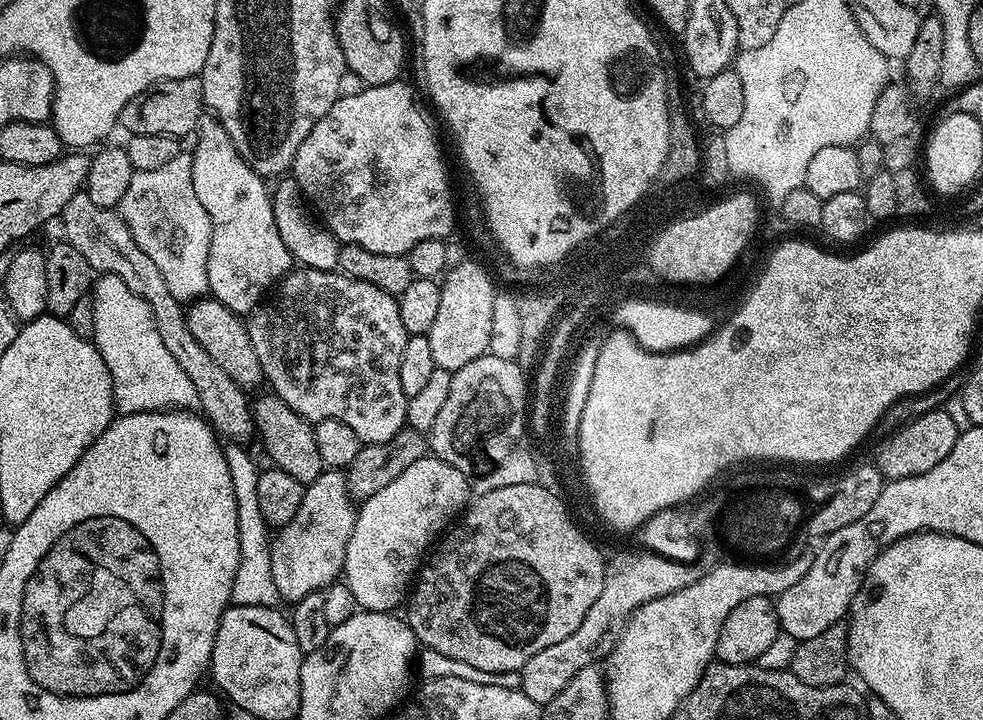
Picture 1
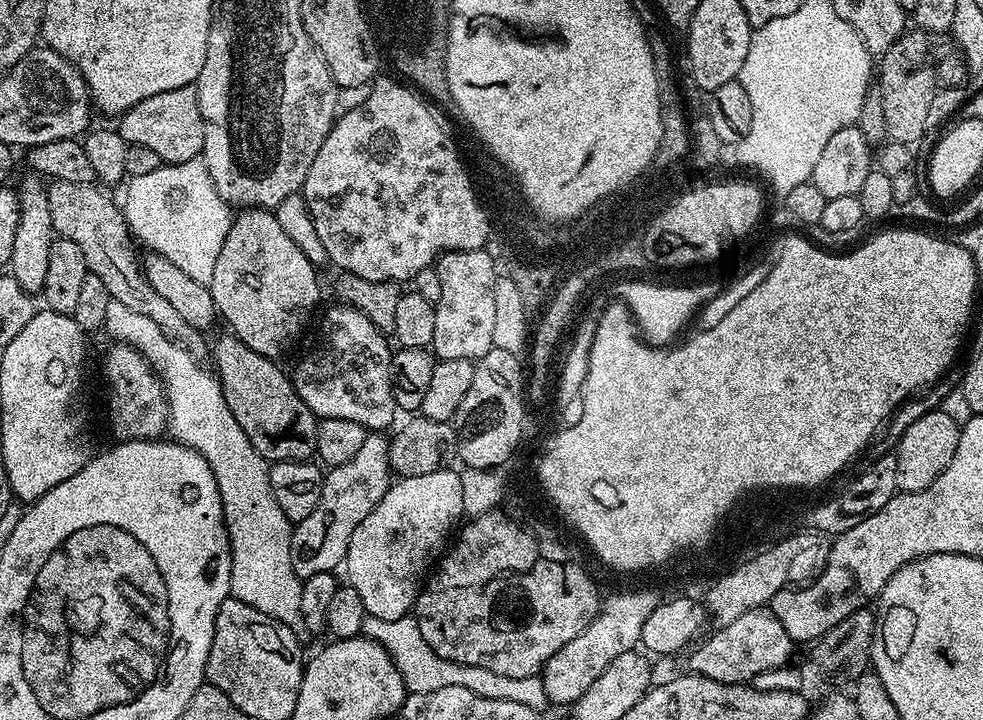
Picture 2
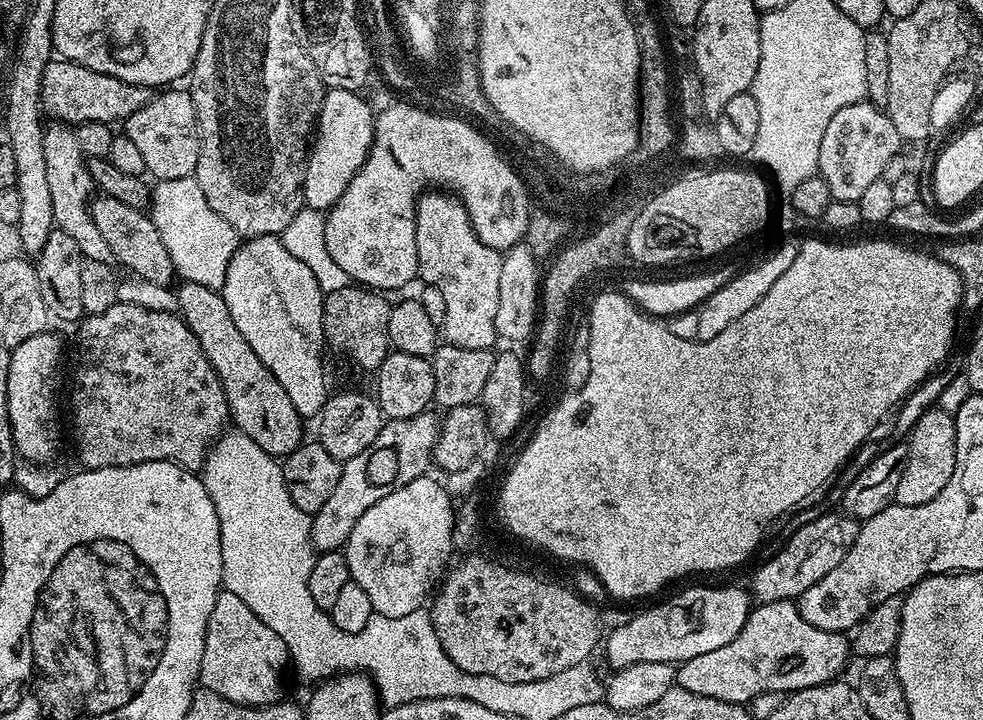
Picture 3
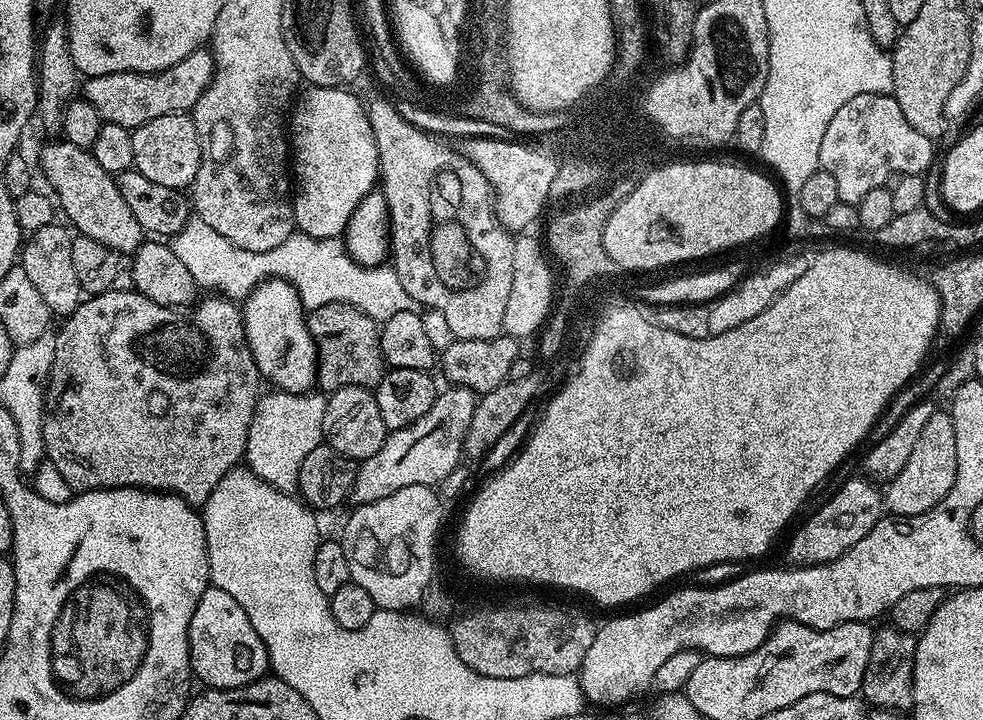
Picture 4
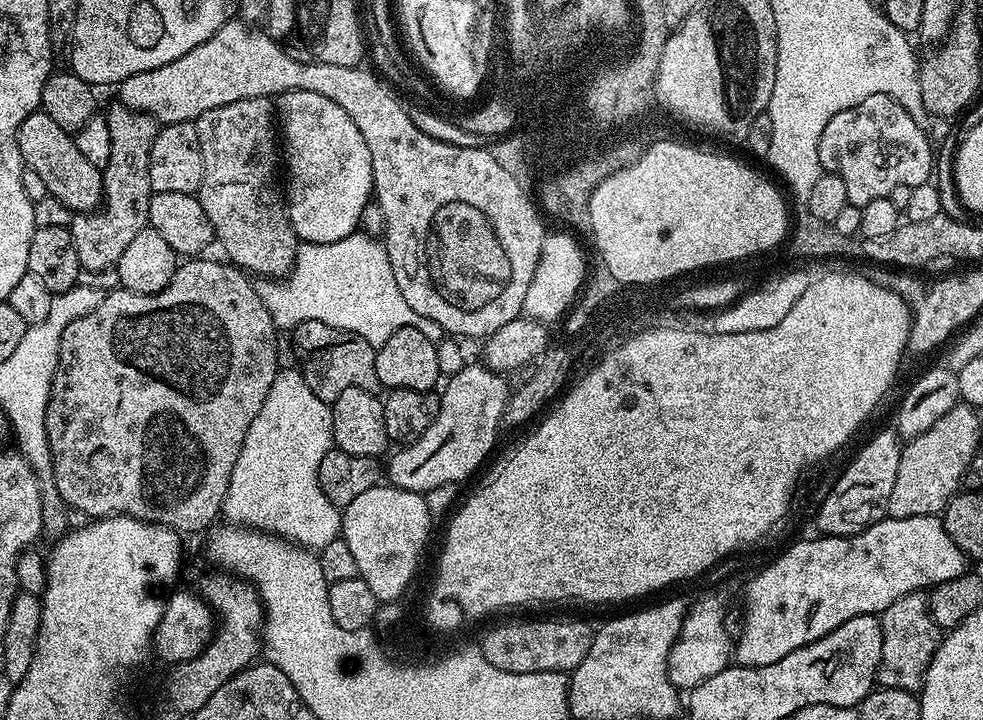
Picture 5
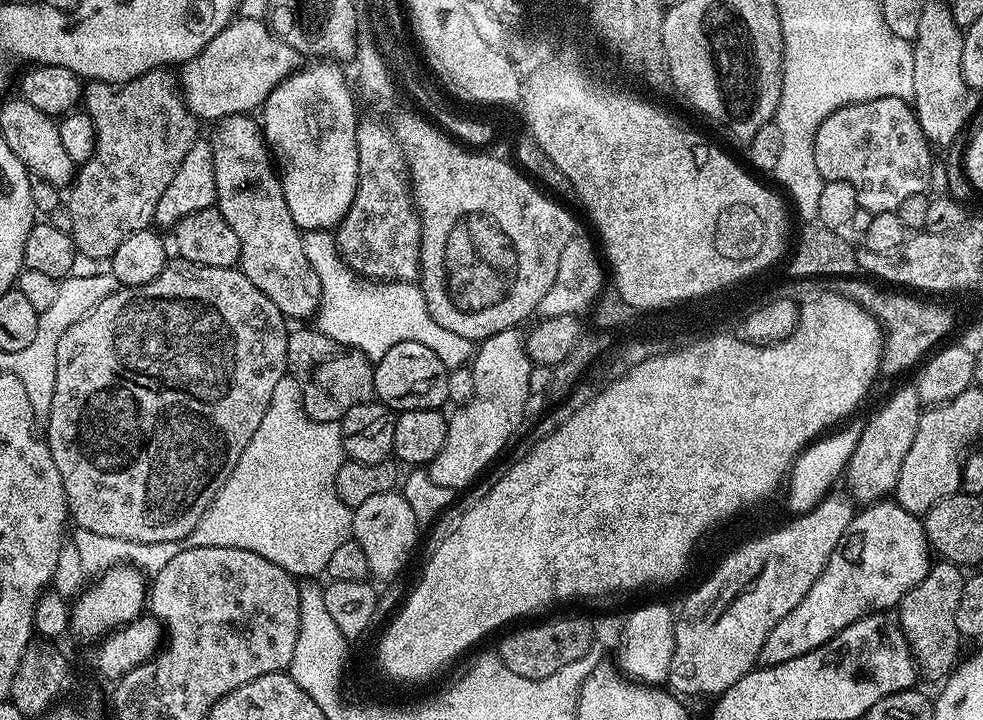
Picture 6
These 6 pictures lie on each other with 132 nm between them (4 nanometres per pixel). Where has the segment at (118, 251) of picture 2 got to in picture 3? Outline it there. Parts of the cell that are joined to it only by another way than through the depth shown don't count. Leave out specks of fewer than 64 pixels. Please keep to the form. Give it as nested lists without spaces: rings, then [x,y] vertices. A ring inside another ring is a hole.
[[[52,122],[52,125],[49,123],[42,134],[42,154],[46,161],[46,183],[50,189],[50,202],[54,205],[53,225],[74,238],[83,259],[112,264],[110,246],[106,246],[106,238],[102,238],[98,226],[94,226],[90,207],[94,196],[92,174],[84,152],[78,150],[75,127],[59,122]]]

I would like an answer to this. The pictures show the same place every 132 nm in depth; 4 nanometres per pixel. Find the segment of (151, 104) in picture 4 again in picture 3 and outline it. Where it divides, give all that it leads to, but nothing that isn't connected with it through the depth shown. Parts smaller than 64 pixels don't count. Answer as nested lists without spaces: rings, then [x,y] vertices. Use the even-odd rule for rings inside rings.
[[[53,58],[44,71],[44,85],[40,90],[40,99],[45,113],[48,112],[61,124],[85,124],[86,122],[102,122],[112,126],[123,122],[134,114],[134,110],[142,110],[146,102],[154,95],[153,89],[143,88],[125,80],[114,78],[110,74],[102,74],[90,70],[73,60]]]

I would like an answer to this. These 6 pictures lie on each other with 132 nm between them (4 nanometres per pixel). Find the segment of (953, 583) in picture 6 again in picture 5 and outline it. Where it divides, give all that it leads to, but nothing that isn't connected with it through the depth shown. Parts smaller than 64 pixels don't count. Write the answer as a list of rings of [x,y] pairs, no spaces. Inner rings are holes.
[[[920,590],[906,594],[902,598],[898,598],[898,602],[890,602],[890,606],[886,606],[886,610],[879,613],[878,619],[882,626],[882,662],[878,662],[876,684],[882,688],[919,693],[920,689],[924,687],[926,670],[942,639],[942,630],[932,617],[929,597]]]

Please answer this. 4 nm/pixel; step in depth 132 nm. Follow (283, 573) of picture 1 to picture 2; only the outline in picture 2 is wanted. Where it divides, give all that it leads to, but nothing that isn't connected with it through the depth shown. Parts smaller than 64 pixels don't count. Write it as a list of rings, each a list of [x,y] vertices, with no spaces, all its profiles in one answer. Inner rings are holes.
[[[369,432],[366,442],[350,462],[342,462],[342,466],[328,468],[324,473],[322,498],[318,498],[318,506],[302,522],[295,525],[290,538],[290,566],[294,566],[294,574],[301,578],[310,574],[336,572],[347,561],[350,538],[354,538],[354,530],[362,526],[366,514],[382,502],[394,480],[392,467],[388,462],[389,437],[384,432]]]

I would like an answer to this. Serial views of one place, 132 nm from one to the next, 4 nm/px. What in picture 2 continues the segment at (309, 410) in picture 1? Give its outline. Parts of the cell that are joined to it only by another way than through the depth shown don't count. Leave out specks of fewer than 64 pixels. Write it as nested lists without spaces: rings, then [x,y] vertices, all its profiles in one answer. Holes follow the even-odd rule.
[[[343,302],[333,305],[325,310],[320,320],[320,337],[316,345],[297,362],[296,369],[291,369],[296,393],[320,420],[346,418],[358,422],[358,426],[369,432],[391,429],[398,417],[390,382],[393,345],[389,337],[362,314],[362,310]]]

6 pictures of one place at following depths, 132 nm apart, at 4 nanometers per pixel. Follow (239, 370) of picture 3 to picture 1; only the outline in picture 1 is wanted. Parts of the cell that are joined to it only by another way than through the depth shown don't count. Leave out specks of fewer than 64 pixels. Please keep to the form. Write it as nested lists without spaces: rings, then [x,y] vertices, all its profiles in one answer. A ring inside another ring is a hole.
[[[274,394],[260,396],[251,401],[252,421],[256,424],[258,441],[264,447],[271,463],[281,468],[290,478],[298,478],[305,486],[313,484],[326,471],[322,457],[318,455],[318,446],[314,442],[313,425],[304,420],[282,398]]]

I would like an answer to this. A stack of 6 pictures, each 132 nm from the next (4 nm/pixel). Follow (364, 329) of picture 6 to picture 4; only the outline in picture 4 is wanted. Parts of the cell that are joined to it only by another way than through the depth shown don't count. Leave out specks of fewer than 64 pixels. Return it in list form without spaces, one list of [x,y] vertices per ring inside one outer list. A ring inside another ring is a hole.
[[[190,218],[182,226],[179,233],[170,240],[174,254],[178,254],[186,270],[194,277],[194,282],[201,289],[226,296],[230,300],[243,302],[248,295],[264,280],[288,280],[290,286],[304,303],[305,309],[311,310],[327,304],[349,304],[371,320],[383,322],[394,318],[394,314],[402,314],[402,310],[413,310],[416,300],[406,294],[402,287],[402,278],[396,269],[387,263],[377,268],[367,268],[356,261],[340,238],[314,238],[310,234],[293,231],[282,246],[274,246],[274,250],[242,250],[242,246],[234,246],[230,238],[222,238],[218,230],[206,226],[199,218]]]

